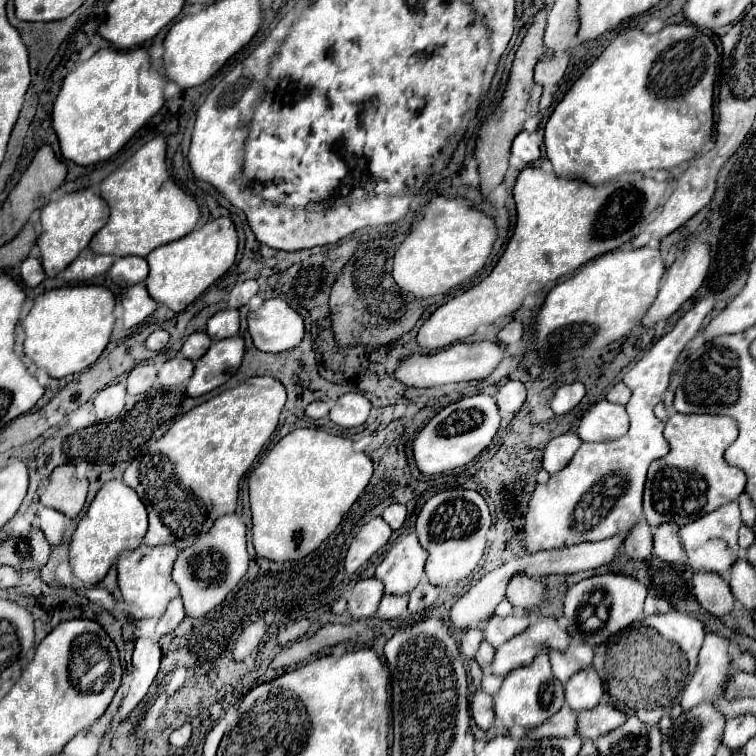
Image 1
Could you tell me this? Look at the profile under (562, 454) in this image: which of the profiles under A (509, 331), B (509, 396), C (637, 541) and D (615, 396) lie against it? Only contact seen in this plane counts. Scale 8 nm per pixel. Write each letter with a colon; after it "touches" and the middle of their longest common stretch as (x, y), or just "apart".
A: apart
B: apart
C: apart
D: apart

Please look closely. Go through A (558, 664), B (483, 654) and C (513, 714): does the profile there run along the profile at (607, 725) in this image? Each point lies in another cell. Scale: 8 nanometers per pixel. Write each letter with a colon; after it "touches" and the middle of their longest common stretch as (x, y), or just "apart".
A: apart
B: apart
C: apart

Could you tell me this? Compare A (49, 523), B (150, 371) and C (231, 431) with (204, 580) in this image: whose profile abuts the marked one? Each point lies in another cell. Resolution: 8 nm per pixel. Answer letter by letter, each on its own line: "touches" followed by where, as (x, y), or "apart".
A: apart
B: apart
C: touches (207, 531)

